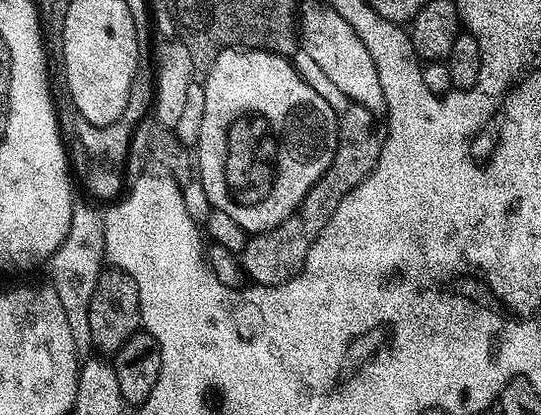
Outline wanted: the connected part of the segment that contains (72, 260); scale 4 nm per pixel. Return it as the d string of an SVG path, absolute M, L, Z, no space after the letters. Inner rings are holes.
M75 204L68 235L64 235L64 243L60 243L60 247L48 262L51 277L49 280L56 293L60 295L60 303L64 303L64 315L68 315L68 327L72 327L72 339L80 351L91 344L88 307L92 303L92 291L96 287L96 279L102 273L106 261L102 218L103 214L97 213L92 206Z

